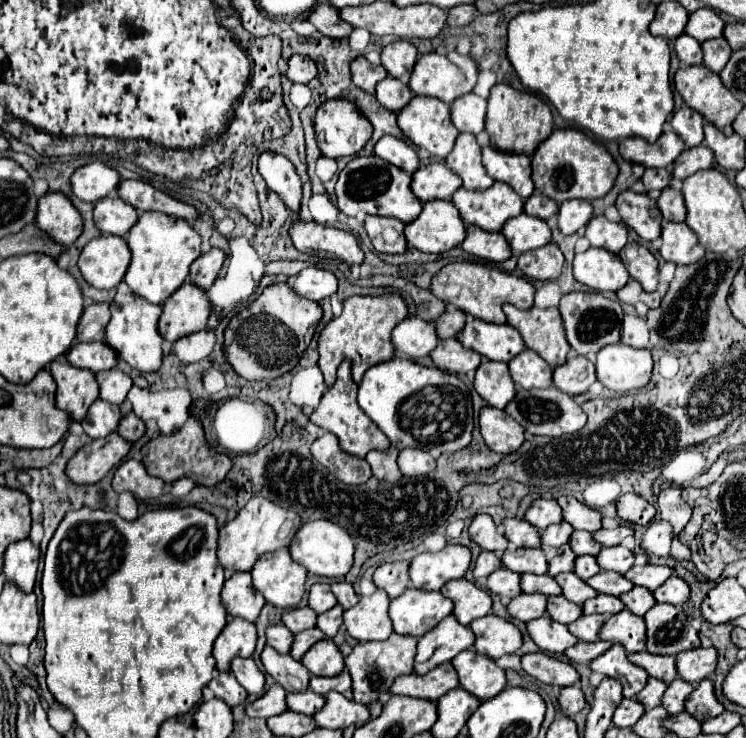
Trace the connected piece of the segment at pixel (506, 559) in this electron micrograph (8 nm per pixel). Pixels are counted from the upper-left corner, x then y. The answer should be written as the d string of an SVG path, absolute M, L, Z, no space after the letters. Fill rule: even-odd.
M518 548L514 552L506 550L500 560L508 570L518 574L524 574L524 572L546 574L548 572L548 562L542 548Z

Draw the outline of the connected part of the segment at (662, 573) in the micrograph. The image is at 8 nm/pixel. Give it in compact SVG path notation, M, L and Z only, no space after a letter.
M632 566L624 576L628 576L628 580L634 586L644 586L648 590L656 590L658 586L664 584L664 580L672 574L672 570L668 566Z

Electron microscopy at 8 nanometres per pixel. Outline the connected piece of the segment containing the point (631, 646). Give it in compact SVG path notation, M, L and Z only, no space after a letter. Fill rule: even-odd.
M622 610L604 622L604 626L600 628L600 640L622 644L626 652L642 652L644 650L644 618L632 616L632 612Z

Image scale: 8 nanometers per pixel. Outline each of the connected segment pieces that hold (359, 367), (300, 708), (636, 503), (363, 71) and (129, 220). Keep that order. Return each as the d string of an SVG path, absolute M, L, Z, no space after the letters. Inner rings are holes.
M400 294L352 296L344 300L342 314L332 318L332 322L322 330L318 340L318 366L324 374L326 386L332 386L336 382L336 370L342 360L352 360L352 372L358 384L368 368L390 360L394 356L394 344L390 338L392 328L404 318L408 318L408 306Z
M312 690L298 692L298 694L286 694L286 704L292 712L312 716L314 712L318 712L324 706L324 696L314 694Z
M624 494L618 500L618 518L630 524L646 526L656 514L656 508L638 494Z
M358 56L350 64L350 68L352 68L352 82L368 94L374 94L376 84L388 76L384 66L374 66L364 56Z
M106 196L94 206L94 222L102 234L128 236L130 228L138 222L138 212L118 196Z

